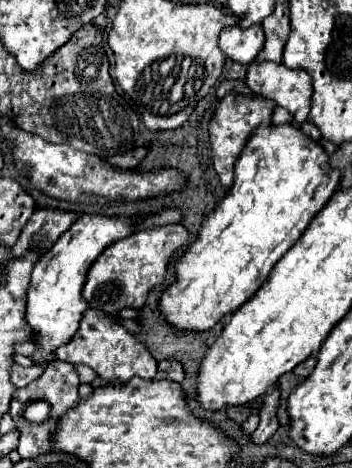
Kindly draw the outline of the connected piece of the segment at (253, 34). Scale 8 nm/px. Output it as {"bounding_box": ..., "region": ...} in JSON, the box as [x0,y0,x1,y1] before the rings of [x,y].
{"bounding_box":[219,24,265,64],"region":[[[259,24],[247,30],[233,26],[223,30],[219,36],[219,48],[223,50],[223,54],[239,64],[251,64],[259,50],[263,48],[263,42],[265,36]]]}

